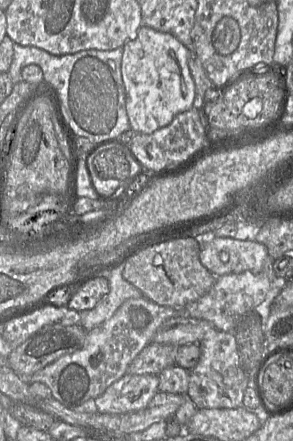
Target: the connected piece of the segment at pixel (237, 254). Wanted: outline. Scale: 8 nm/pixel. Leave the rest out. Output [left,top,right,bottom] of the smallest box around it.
[200,236,275,282]

